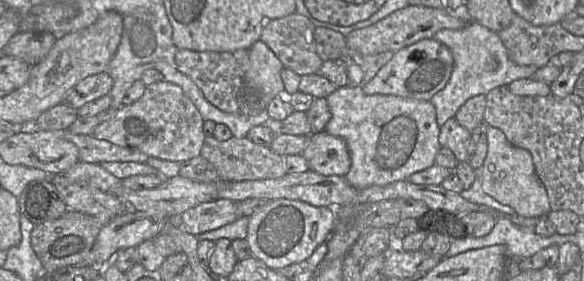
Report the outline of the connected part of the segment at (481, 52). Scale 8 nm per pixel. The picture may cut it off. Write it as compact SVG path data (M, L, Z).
M468 20L465 27L459 30L442 29L433 38L447 46L454 59L448 83L430 99L435 107L436 121L440 127L448 119L455 117L458 109L471 97L486 96L492 89L508 86L517 79L532 78L538 69L535 66L519 66L513 63L499 35L473 20Z

